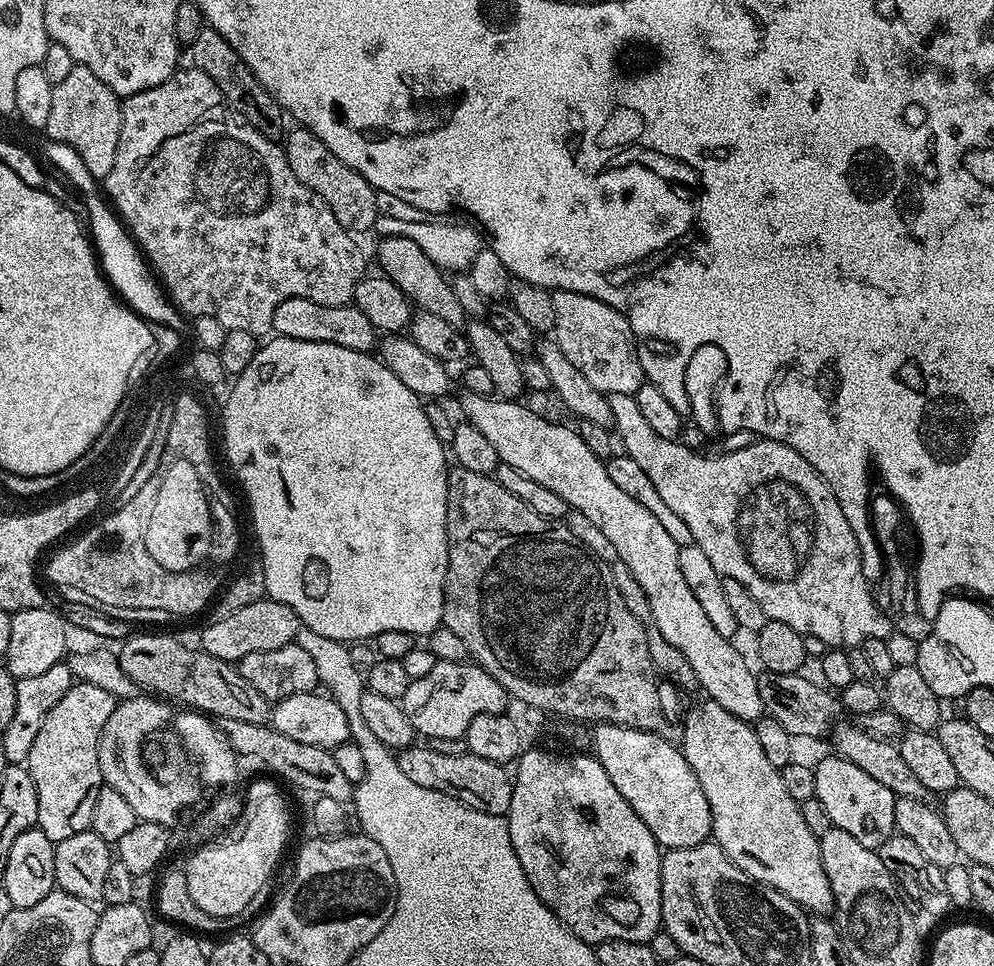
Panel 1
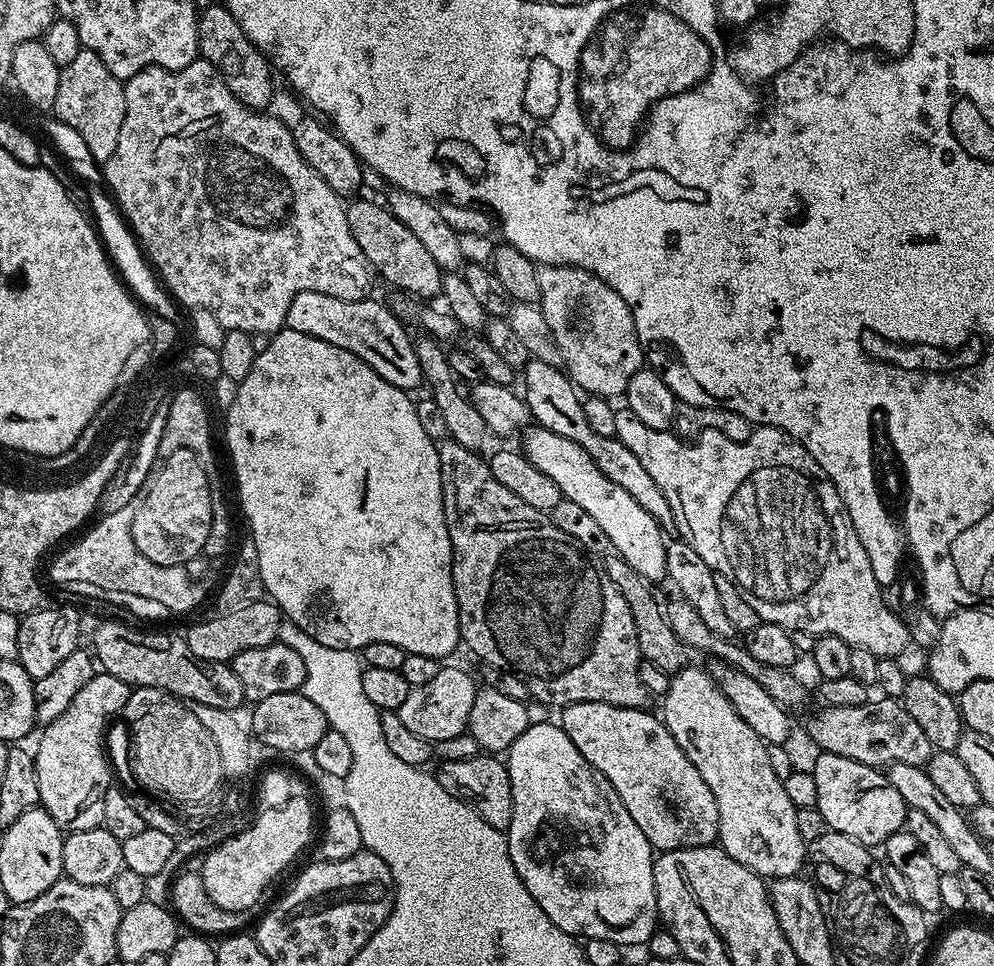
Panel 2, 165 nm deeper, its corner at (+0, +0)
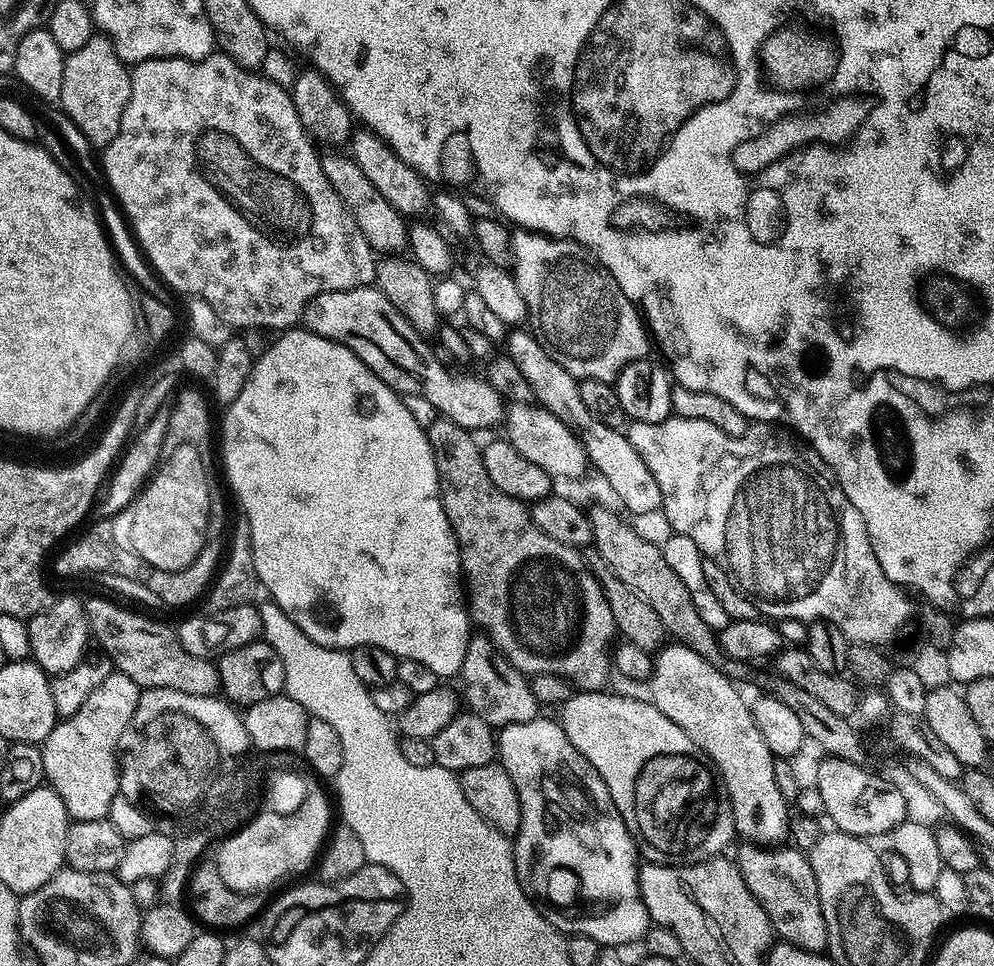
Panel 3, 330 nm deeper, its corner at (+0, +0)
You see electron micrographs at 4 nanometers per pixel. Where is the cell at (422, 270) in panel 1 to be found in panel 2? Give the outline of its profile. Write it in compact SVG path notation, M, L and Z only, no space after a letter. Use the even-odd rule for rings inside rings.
M353 199L347 205L350 234L354 234L354 242L362 246L362 254L366 254L373 273L379 279L381 276L386 283L393 284L393 289L407 292L421 301L431 301L431 296L439 297L445 273L440 270L426 246L387 207L379 208L372 200L360 199Z

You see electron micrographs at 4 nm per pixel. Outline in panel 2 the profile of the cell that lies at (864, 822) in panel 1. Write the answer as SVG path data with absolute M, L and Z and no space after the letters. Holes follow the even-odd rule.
M820 752L817 760L810 765L814 778L814 786L818 786L818 802L816 809L826 818L829 829L838 834L846 834L846 838L854 838L865 846L882 846L890 834L901 831L908 818L908 805L902 802L902 794L890 786L887 775L879 768L872 768L869 764L854 762L854 758L842 758L838 754Z

